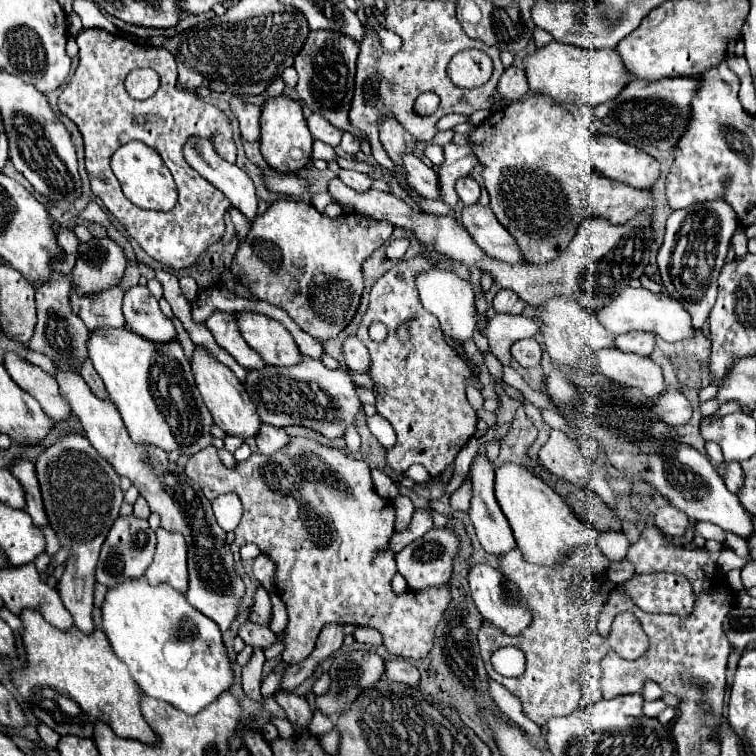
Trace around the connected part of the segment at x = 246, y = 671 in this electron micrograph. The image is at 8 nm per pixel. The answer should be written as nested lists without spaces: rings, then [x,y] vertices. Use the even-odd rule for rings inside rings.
[[[255,649],[251,661],[243,667],[243,673],[241,673],[241,683],[243,683],[243,689],[245,689],[247,697],[253,699],[253,701],[259,701],[259,703],[261,703],[261,699],[263,699],[261,693],[259,693],[263,663],[265,663],[263,649]]]

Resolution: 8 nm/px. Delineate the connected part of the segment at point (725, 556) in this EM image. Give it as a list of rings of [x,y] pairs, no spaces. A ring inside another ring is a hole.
[[[723,549],[718,558],[717,565],[721,571],[727,573],[730,570],[736,569],[736,566],[741,569],[747,561],[751,561],[751,557],[738,557],[732,550]]]

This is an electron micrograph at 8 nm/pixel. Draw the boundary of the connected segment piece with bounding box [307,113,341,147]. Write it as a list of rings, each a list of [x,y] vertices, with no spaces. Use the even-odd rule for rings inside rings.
[[[313,113],[313,115],[307,119],[307,123],[309,123],[309,131],[311,131],[311,135],[313,135],[315,139],[319,139],[319,141],[323,141],[323,143],[329,143],[329,145],[333,145],[333,147],[337,147],[337,145],[341,143],[341,131],[339,131],[337,127],[333,127],[325,117]]]

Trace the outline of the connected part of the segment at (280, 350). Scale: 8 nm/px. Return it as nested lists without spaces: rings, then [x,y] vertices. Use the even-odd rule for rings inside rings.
[[[239,313],[237,317],[243,339],[261,355],[267,365],[291,367],[303,361],[303,353],[293,335],[275,319],[261,313]]]

